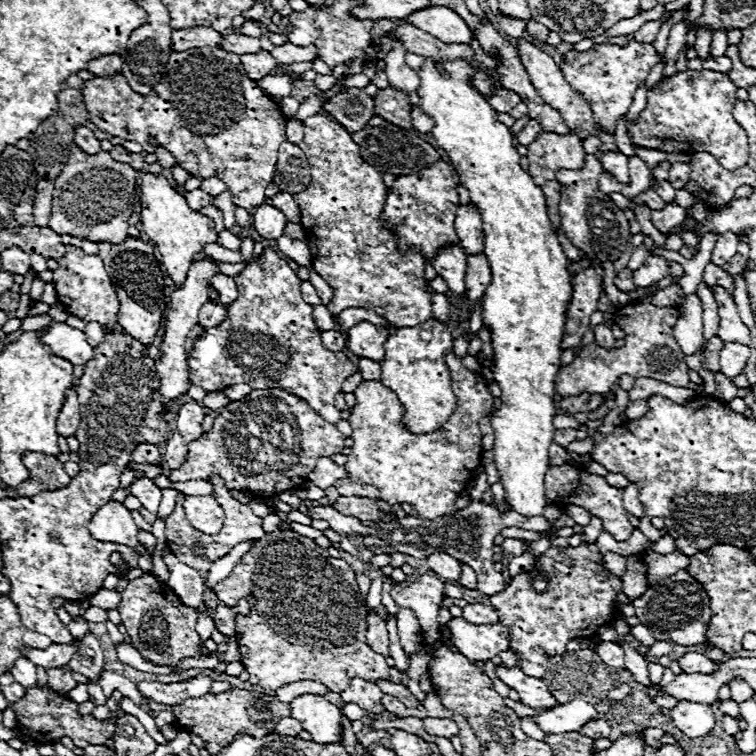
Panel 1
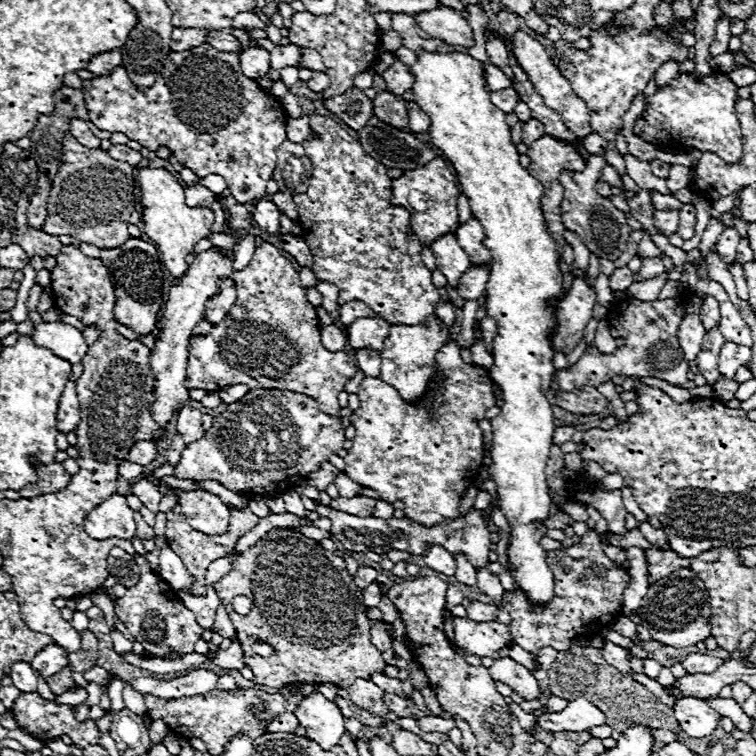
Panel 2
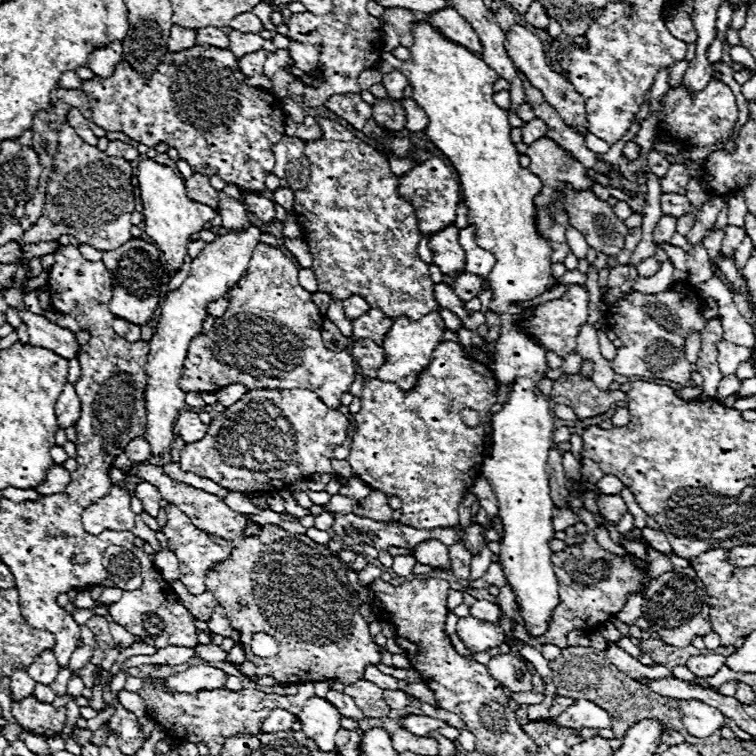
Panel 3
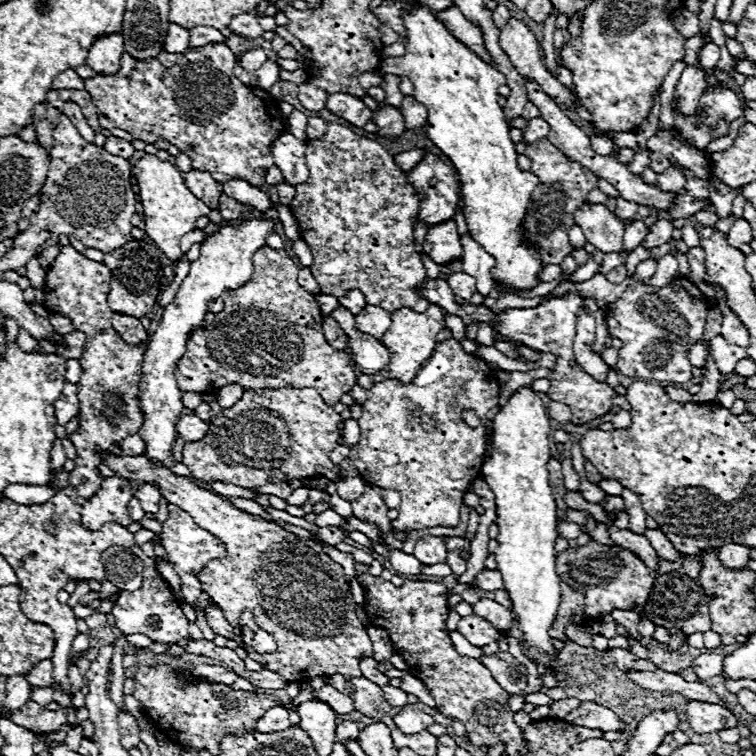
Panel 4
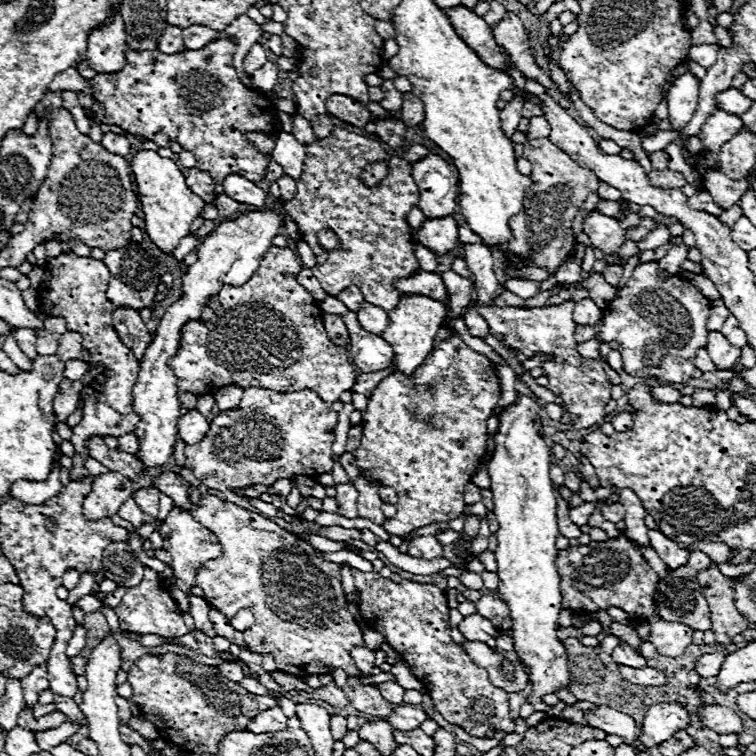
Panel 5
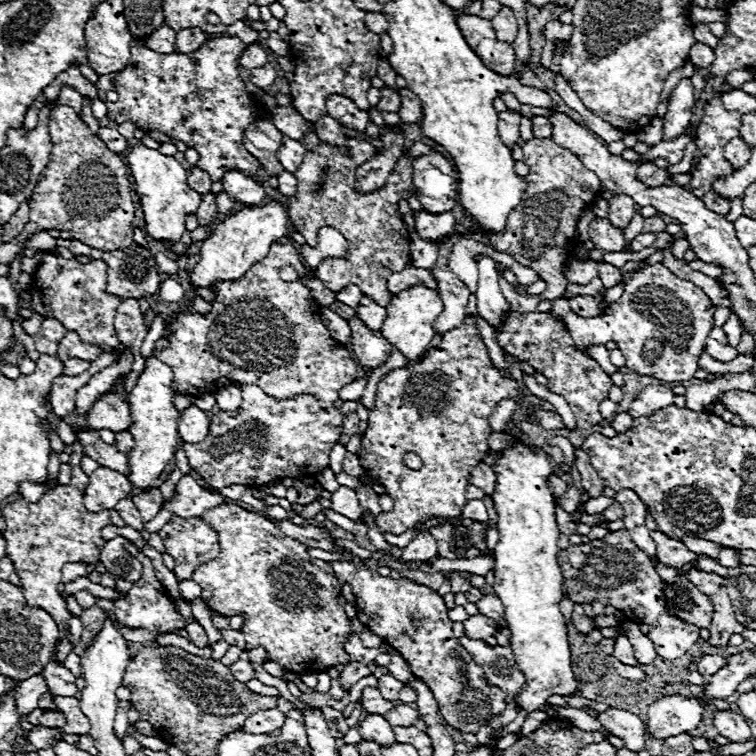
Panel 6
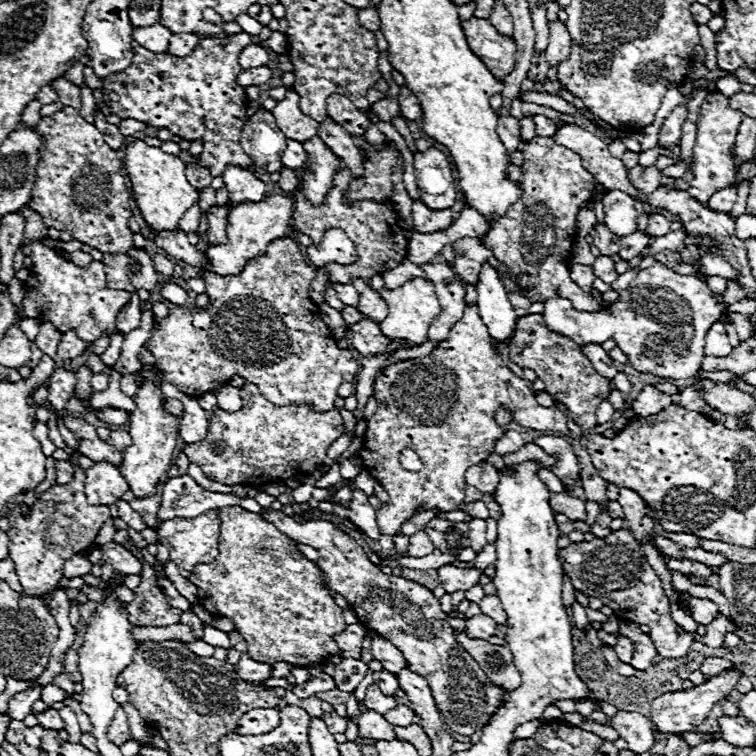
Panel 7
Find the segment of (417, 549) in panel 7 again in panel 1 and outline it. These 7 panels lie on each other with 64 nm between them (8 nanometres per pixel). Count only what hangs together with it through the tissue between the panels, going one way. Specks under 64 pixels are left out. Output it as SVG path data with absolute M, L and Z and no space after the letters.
M434 552L432 556L428 556L428 566L432 572L436 572L438 576L442 576L446 580L460 578L460 562L456 558L448 556L446 552Z

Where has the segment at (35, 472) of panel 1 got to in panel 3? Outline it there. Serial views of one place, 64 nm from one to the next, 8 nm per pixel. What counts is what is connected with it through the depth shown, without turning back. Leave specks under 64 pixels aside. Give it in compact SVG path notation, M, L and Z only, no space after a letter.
M54 464L50 470L48 470L48 476L44 480L44 484L36 486L36 490L40 494L58 494L58 492L64 492L64 488L68 486L70 482L70 472L58 464Z

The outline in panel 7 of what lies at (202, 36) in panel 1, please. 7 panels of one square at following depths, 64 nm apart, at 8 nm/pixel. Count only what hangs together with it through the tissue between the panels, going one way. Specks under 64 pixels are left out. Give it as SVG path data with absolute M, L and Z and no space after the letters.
M152 24L152 28L132 28L132 38L152 52L166 52L172 32L162 24Z

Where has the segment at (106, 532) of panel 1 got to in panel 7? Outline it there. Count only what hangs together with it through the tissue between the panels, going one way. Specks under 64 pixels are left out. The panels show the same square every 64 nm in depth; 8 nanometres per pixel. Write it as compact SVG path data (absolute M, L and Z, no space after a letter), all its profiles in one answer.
M96 462L86 470L84 492L90 504L116 504L128 490L128 482L112 462Z

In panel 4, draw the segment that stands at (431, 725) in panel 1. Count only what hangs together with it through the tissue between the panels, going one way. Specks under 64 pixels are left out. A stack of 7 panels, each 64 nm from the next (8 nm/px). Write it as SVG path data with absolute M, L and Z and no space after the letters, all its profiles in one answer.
M402 708L396 716L392 716L394 724L398 730L402 732L408 732L408 734L416 734L416 732L422 732L426 730L426 726L434 724L432 716L420 712L420 710L412 710L412 708Z

